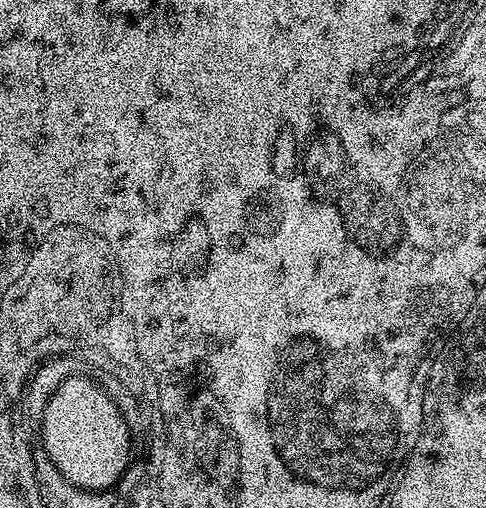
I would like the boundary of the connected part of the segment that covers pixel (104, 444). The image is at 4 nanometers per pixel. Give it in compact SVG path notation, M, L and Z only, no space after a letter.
M65 378L43 408L41 443L62 478L80 490L111 490L131 461L131 439L121 410L92 378Z

